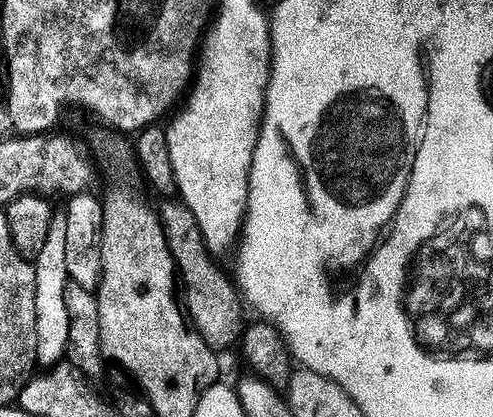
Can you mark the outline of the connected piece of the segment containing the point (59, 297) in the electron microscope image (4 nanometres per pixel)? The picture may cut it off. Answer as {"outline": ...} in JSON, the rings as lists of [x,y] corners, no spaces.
{"outline":[[[57,213],[53,216],[51,229],[47,242],[34,260],[37,275],[37,333],[38,333],[38,357],[36,362],[45,369],[53,369],[60,366],[70,352],[70,331],[72,329],[72,317],[68,309],[67,291],[71,284],[69,267],[66,264],[66,234],[68,219],[66,214]]]}

